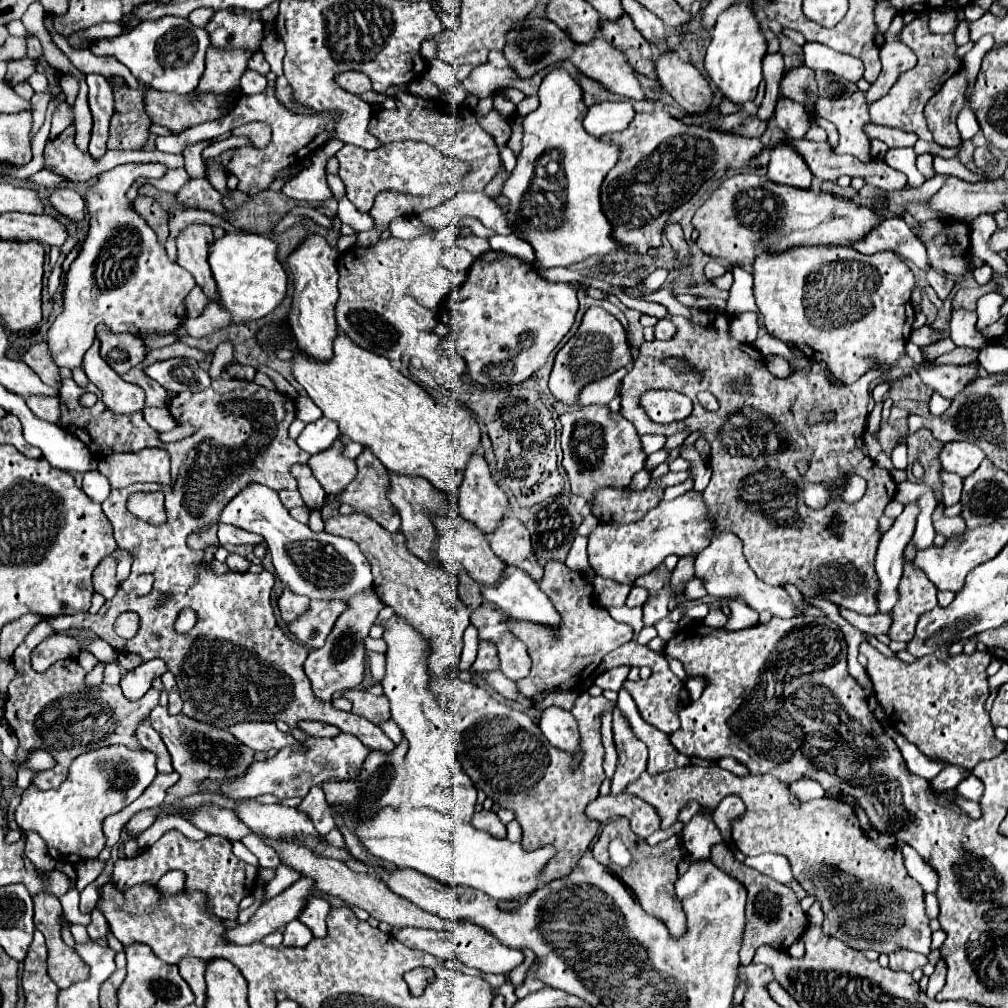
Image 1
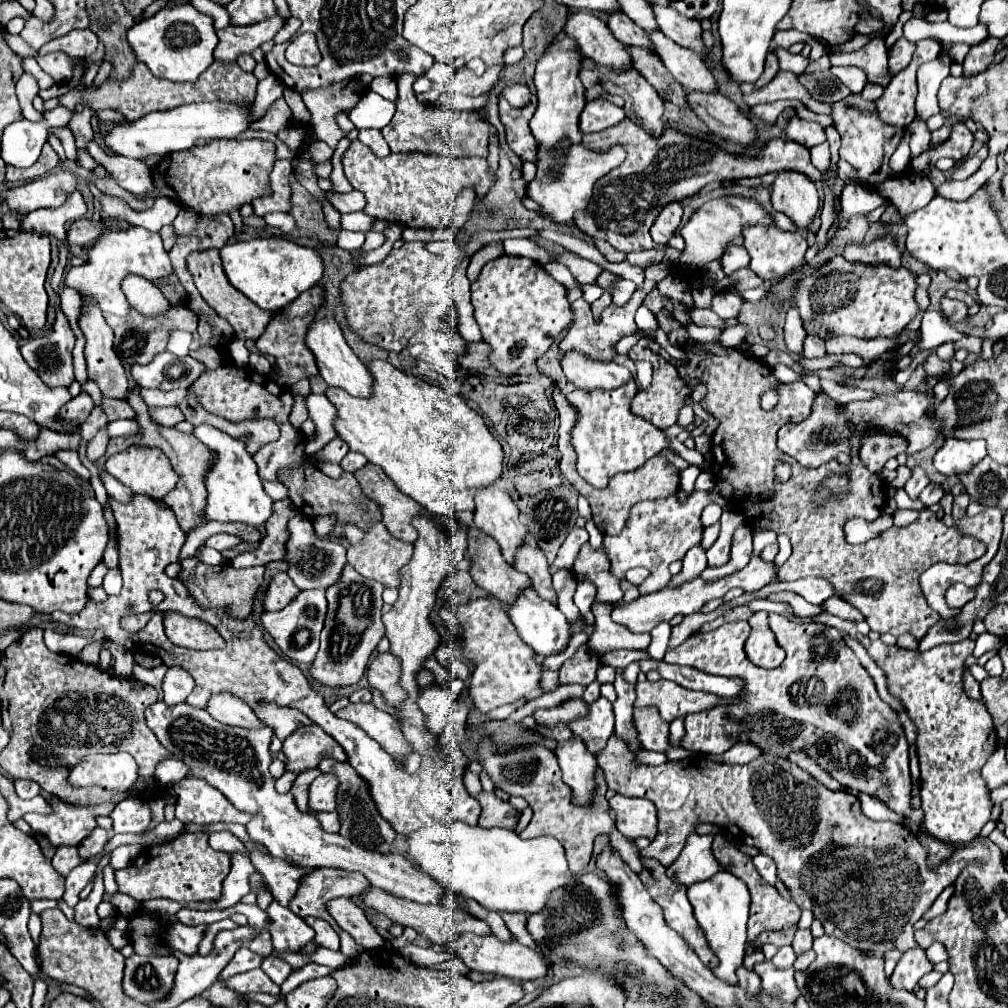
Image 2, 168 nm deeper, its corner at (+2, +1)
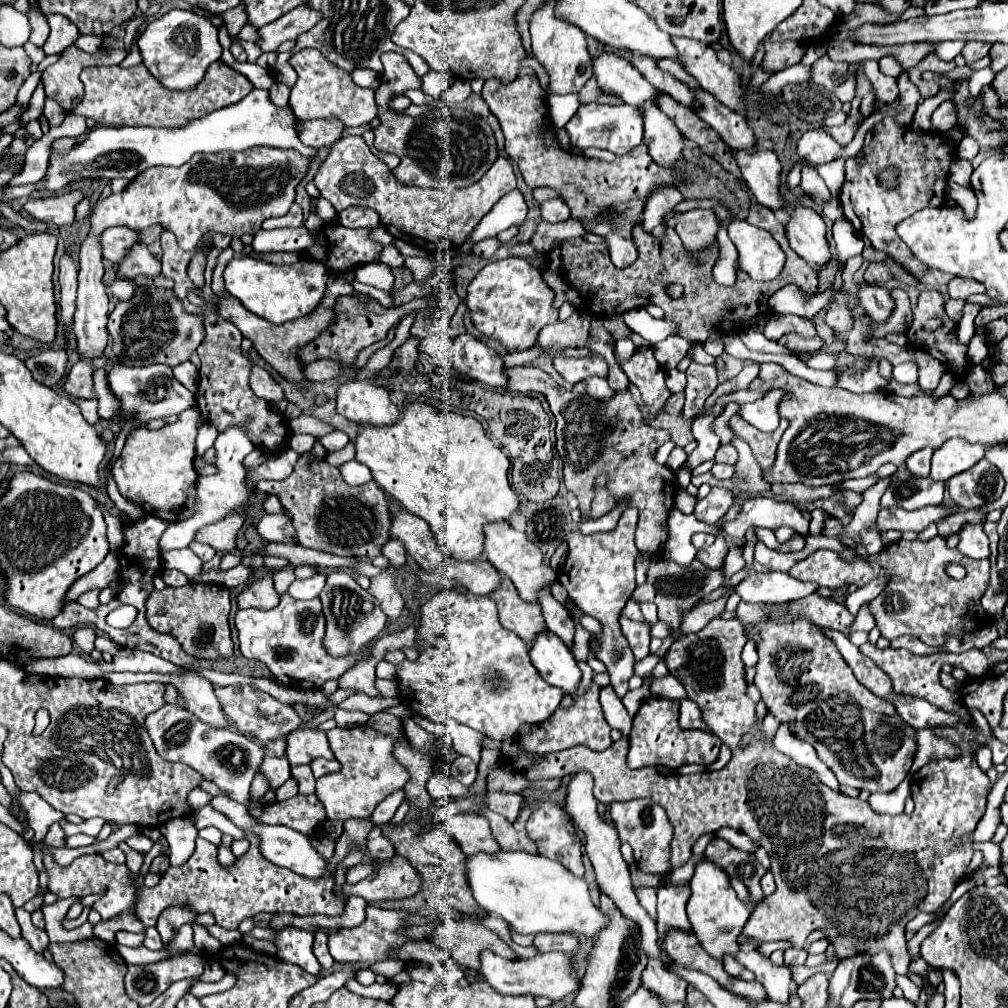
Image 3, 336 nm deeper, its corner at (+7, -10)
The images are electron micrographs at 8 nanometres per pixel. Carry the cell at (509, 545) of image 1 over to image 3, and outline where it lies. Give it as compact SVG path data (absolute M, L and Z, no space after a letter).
M540 589L538 591L538 603L542 605L542 615L544 615L544 621L546 621L548 629L552 633L556 633L558 637L562 637L562 641L566 641L568 647L572 647L574 623L572 623L570 611L552 597L550 589Z

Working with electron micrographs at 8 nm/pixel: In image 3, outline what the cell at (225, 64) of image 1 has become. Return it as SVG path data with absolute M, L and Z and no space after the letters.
M296 7L282 15L280 19L272 21L270 25L264 25L258 29L258 41L256 45L262 51L276 51L282 41L296 39L300 33L310 29L310 25L318 23L318 13L314 9Z

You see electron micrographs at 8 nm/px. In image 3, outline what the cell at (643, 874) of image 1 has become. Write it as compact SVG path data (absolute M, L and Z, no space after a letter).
M668 929L662 941L662 947L666 949L666 953L670 957L674 957L676 961L686 963L692 969L698 969L706 975L710 975L712 979L716 979L724 989L732 991L732 993L740 993L740 995L748 995L754 997L754 1001L762 1001L766 999L766 993L762 993L762 985L758 985L756 981L746 983L742 979L734 979L730 977L722 963L714 961L714 957L710 957L698 943L698 939L694 937L692 931L682 931L682 929Z

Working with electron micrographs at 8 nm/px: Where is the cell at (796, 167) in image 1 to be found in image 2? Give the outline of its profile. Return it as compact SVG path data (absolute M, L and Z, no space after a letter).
M781 172L777 176L771 202L773 210L787 214L797 228L809 228L821 208L815 184L799 172Z

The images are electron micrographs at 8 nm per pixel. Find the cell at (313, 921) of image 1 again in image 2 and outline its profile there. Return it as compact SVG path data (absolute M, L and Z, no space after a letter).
M305 918L305 920L315 930L315 944L329 948L329 950L339 950L339 934L331 928L329 922L321 918Z

